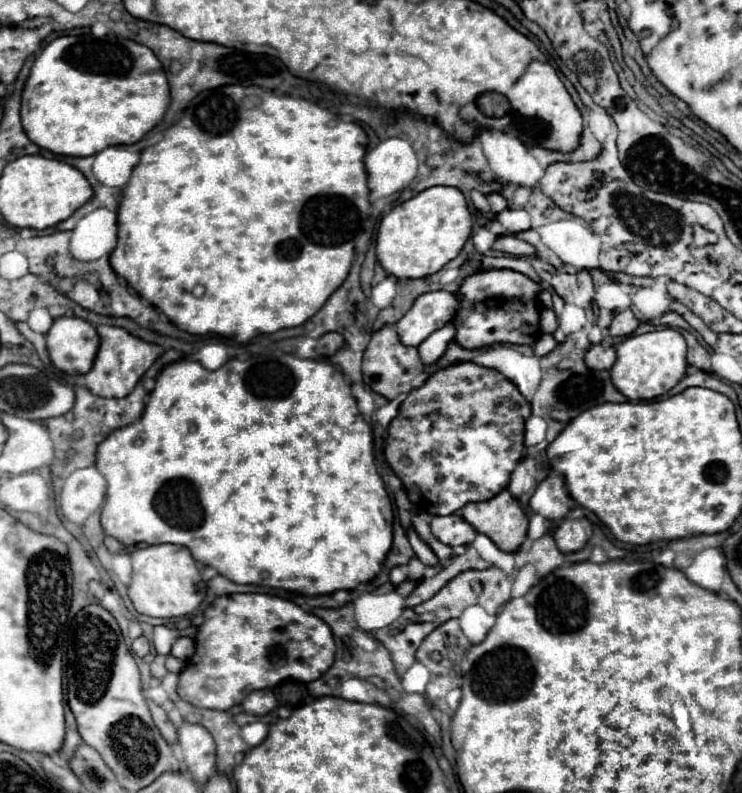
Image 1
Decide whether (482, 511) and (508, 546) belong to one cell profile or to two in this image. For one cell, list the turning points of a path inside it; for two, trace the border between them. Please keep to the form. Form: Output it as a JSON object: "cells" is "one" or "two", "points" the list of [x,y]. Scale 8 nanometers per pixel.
{"cells":"one","points":[[499,527]]}

